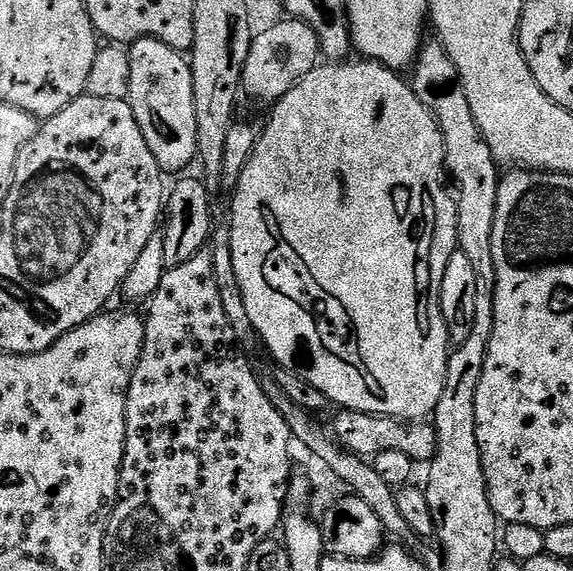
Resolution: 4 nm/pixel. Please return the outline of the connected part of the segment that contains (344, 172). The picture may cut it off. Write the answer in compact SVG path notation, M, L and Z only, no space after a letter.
M346 60L336 64L317 65L314 70L307 72L307 76L303 76L303 80L299 80L299 84L295 84L295 88L291 88L291 92L287 92L272 107L273 115L270 116L265 130L263 126L260 131L257 144L253 147L253 155L247 160L236 187L232 191L232 194L234 193L233 227L229 230L229 254L233 257L233 274L237 277L238 288L241 289L241 302L245 305L245 314L249 317L250 324L257 329L258 336L265 341L270 356L278 362L276 365L280 369L289 370L307 384L319 388L319 392L323 392L323 396L327 396L330 403L341 410L358 410L364 414L382 414L388 418L400 418L402 422L416 422L428 419L432 415L433 410L439 404L439 396L443 396L443 384L447 380L447 360L451 353L451 343L447 324L443 320L443 312L439 304L439 288L443 284L443 272L447 272L447 260L451 260L453 253L459 249L457 244L457 203L454 195L450 191L449 194L445 191L445 182L447 186L445 149L443 148L443 136L439 132L435 116L431 116L431 112L425 107L423 100L419 100L419 96L415 96L412 85L406 79L404 82L401 79L404 77L398 71L388 70L383 64L372 60L353 61Z

